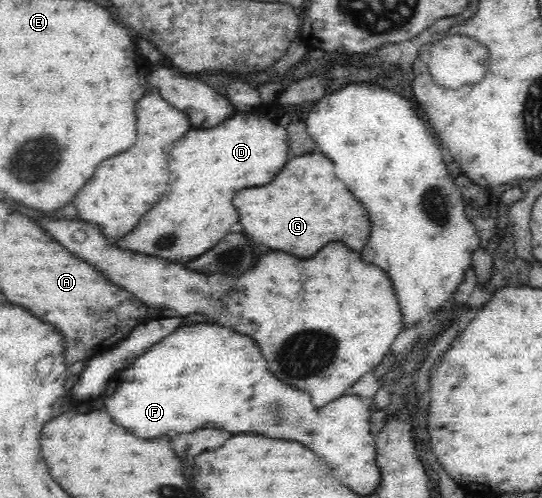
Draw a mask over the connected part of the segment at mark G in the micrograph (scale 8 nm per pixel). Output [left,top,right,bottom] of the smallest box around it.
[233,153,371,259]

